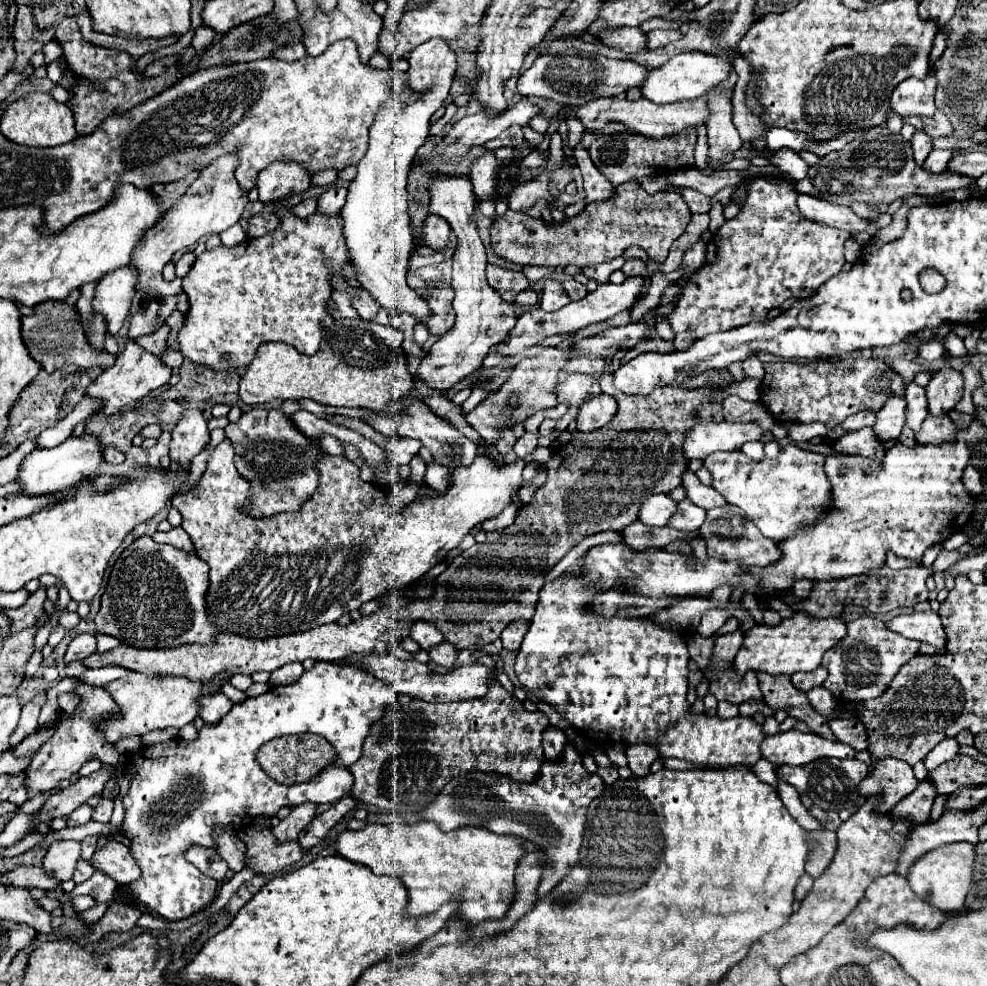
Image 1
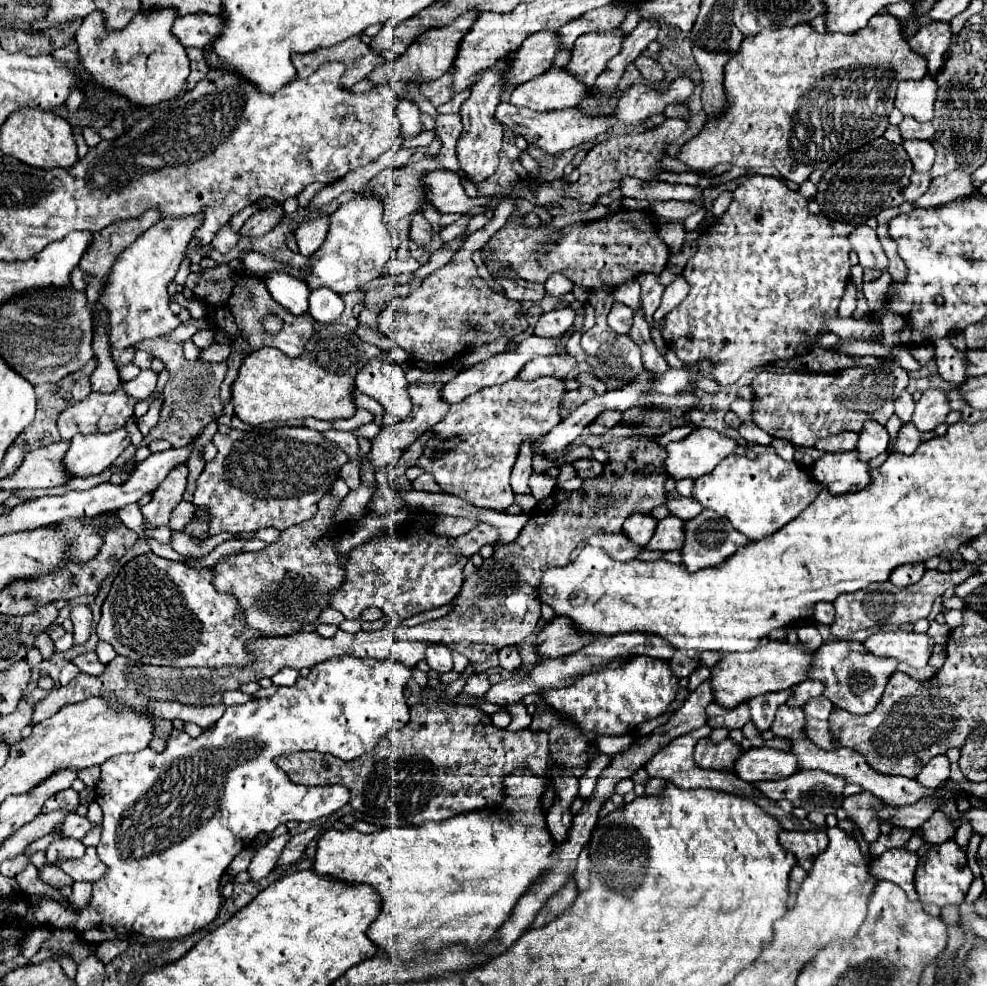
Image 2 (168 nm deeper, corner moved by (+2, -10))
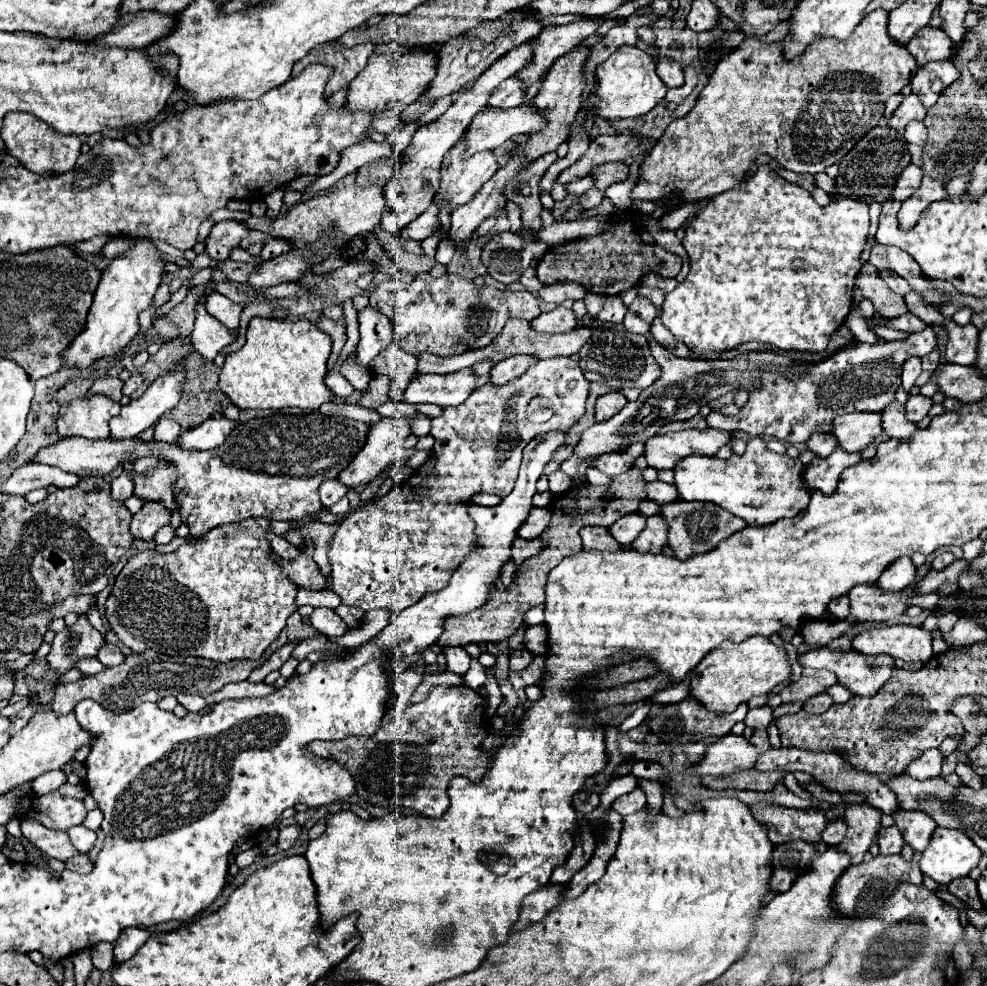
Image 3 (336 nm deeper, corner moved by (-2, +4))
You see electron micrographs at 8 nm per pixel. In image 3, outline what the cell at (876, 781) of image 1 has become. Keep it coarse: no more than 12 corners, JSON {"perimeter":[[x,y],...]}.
{"perimeter":[[861,802],[847,804],[847,836],[837,848],[861,864],[873,844],[881,812]]}

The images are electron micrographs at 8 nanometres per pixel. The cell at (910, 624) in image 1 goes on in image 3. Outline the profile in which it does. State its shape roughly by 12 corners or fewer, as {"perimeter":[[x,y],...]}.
{"perimeter":[[907,624],[863,630],[851,646],[919,662],[933,656],[931,634]]}

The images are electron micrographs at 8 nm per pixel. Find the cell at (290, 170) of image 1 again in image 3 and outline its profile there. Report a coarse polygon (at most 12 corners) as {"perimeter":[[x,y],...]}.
{"perimeter":[[225,220],[207,236],[211,258],[225,260],[249,234],[243,220]]}

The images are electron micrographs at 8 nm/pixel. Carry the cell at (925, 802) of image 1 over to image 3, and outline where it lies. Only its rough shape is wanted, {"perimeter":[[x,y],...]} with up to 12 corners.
{"perimeter":[[897,826],[881,828],[881,854],[901,852],[903,836]]}

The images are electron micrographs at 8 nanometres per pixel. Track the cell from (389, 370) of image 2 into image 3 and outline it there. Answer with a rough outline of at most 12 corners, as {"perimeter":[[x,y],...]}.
{"perimeter":[[367,306],[359,312],[355,360],[371,370],[373,358],[395,342],[393,326]]}

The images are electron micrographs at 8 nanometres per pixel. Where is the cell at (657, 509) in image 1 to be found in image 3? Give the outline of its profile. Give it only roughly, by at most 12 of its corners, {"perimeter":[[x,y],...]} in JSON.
{"perimeter":[[631,512],[609,528],[621,546],[629,544],[645,528],[643,514]]}

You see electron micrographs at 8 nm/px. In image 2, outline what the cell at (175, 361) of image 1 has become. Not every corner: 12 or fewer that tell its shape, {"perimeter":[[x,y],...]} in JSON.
{"perimeter":[[153,370],[129,382],[121,382],[129,398],[149,400],[155,392],[157,374]]}

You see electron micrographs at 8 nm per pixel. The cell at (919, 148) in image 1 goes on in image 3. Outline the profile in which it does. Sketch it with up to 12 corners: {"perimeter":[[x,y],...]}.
{"perimeter":[[909,122],[905,140],[917,146],[927,144],[923,122]]}

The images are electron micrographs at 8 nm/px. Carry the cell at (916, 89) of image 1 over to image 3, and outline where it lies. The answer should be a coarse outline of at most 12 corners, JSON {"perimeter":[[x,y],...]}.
{"perimeter":[[945,62],[919,66],[909,86],[925,108],[959,78]]}

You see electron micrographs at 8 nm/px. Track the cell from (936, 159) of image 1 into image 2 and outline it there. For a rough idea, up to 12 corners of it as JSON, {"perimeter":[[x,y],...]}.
{"perimeter":[[913,172],[903,194],[913,202],[931,182],[929,172]]}

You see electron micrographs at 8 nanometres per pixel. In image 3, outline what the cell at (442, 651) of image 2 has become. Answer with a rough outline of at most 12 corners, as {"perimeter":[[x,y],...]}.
{"perimeter":[[445,646],[447,670],[465,674],[471,656],[461,646]]}

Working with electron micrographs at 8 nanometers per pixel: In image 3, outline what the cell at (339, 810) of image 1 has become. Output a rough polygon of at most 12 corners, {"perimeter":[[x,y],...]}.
{"perimeter":[[299,824],[279,832],[275,852],[289,850],[299,836]]}

